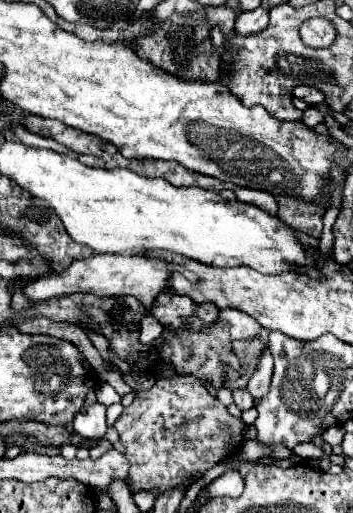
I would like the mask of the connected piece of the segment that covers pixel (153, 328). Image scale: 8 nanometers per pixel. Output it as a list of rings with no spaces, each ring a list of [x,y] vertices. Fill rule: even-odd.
[[[147,316],[145,322],[141,322],[141,342],[143,344],[155,342],[161,334],[163,334],[163,326],[159,326],[159,322],[153,316]]]

